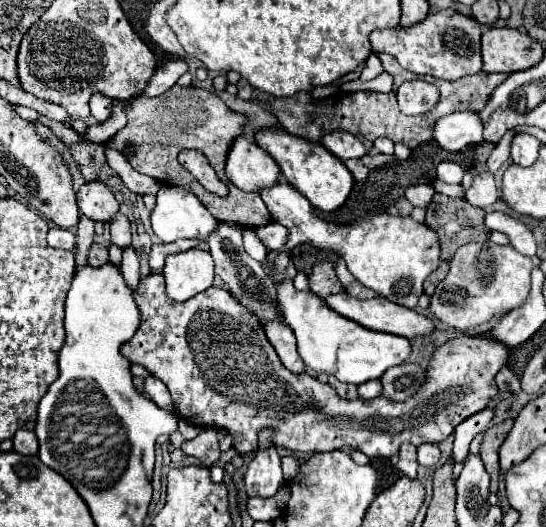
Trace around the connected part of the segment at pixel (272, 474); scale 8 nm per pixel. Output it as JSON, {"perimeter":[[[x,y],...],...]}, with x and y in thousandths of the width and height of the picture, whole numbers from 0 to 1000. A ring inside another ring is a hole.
{"perimeter":[[[495,814],[476,818],[476,852],[469,856],[447,901],[454,943],[480,943],[480,947],[502,943],[513,920],[520,917],[516,890],[513,890],[513,867],[502,852],[498,825],[502,822]]]}

